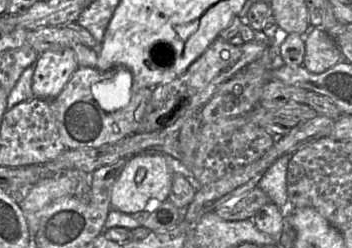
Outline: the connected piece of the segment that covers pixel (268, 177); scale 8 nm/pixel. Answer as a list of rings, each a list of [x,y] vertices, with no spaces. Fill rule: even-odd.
[[[291,155],[278,158],[265,172],[257,185],[270,198],[271,203],[277,205],[281,211],[288,200],[287,169]]]

